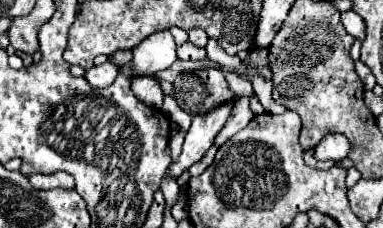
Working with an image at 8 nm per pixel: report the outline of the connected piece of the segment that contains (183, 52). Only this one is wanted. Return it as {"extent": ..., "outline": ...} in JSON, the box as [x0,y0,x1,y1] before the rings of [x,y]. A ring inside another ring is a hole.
{"extent":[177,41,206,60],"outline":[[[188,41],[177,48],[177,56],[181,60],[199,60],[206,57],[206,51]]]}

